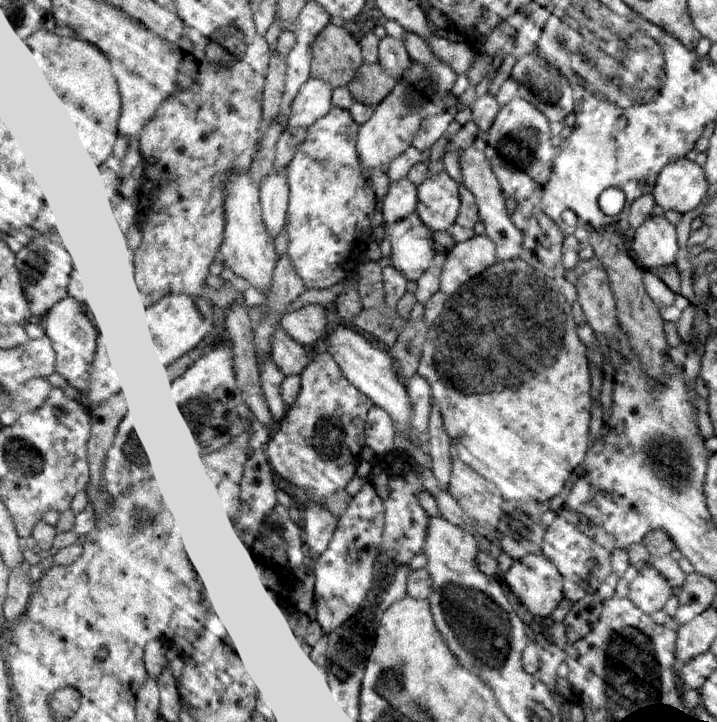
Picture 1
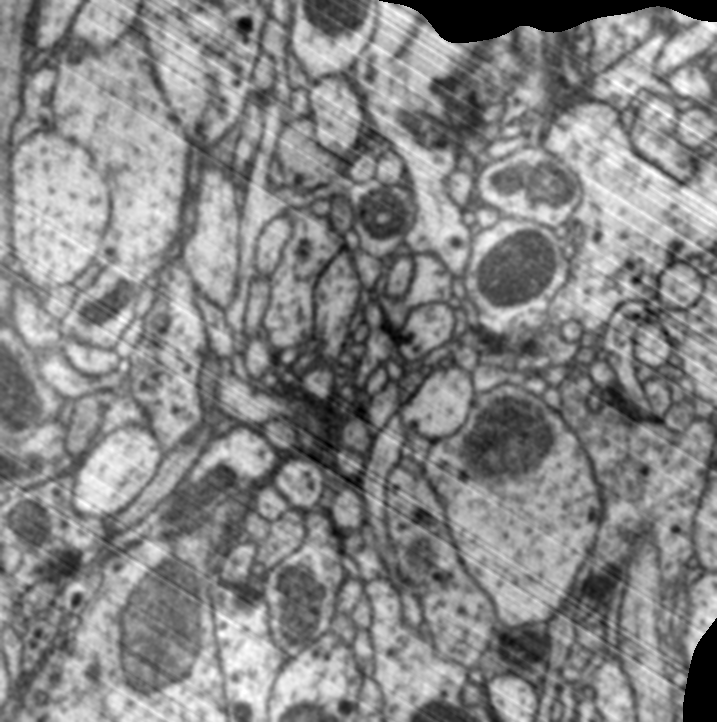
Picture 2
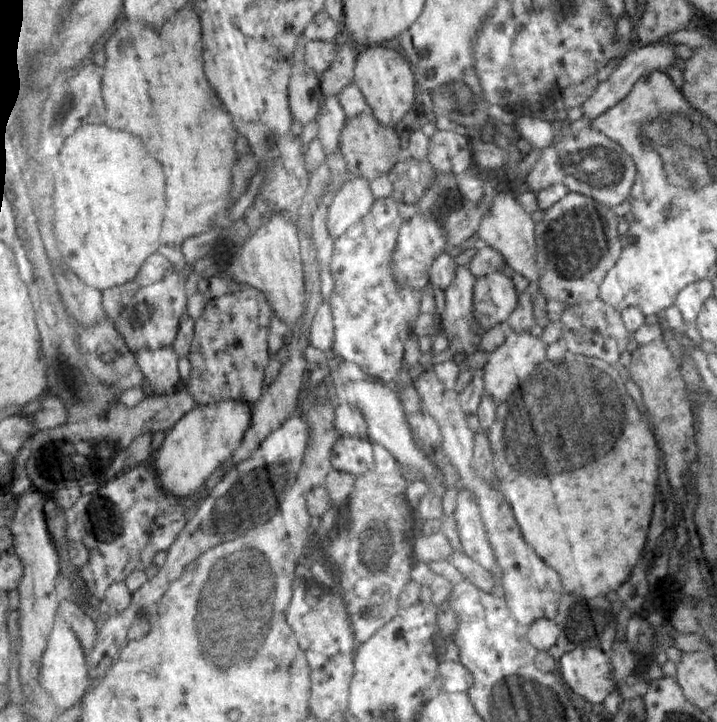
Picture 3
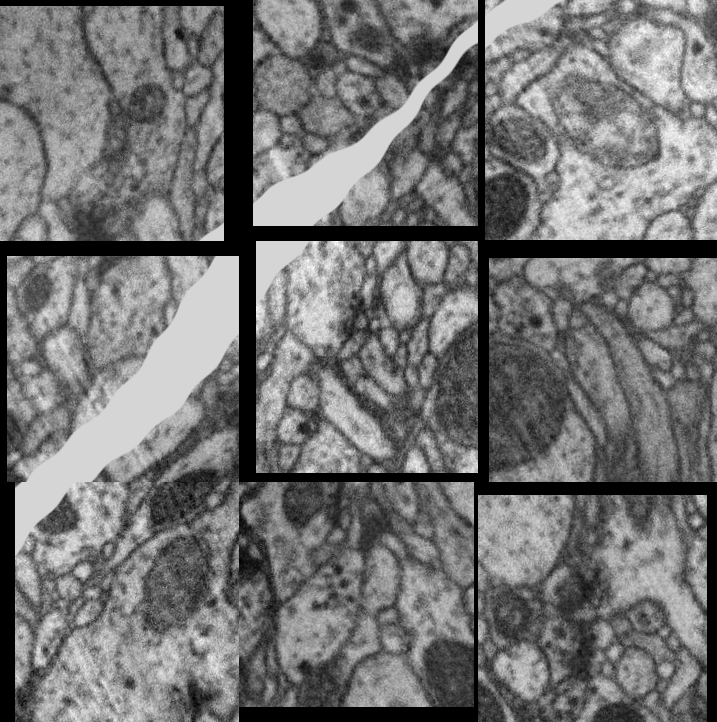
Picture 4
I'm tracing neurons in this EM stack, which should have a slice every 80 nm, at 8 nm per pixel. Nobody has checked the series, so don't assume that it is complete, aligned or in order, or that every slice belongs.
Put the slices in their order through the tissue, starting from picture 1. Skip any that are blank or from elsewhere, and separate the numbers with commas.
1, 4, 3, 2

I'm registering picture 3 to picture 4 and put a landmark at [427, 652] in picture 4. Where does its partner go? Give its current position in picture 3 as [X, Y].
[490, 686]

